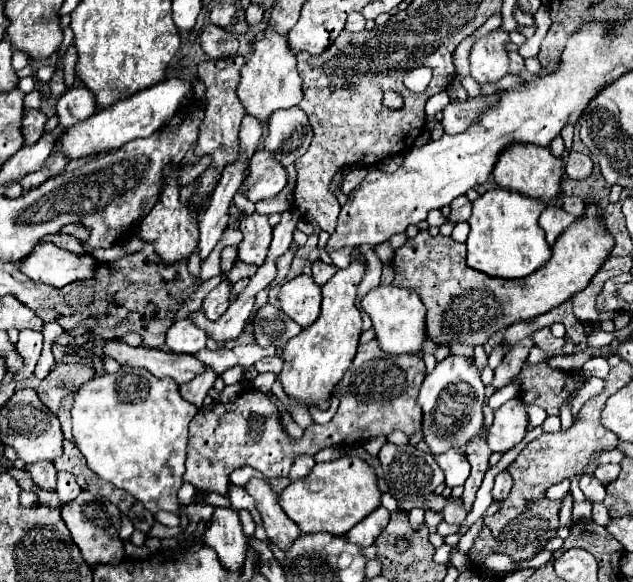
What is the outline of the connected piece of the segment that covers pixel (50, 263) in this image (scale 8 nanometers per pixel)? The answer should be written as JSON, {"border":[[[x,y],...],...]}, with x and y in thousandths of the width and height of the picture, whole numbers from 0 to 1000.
{"border":[[[60,419],[28,457],[54,485],[101,495],[111,485],[148,478],[155,450],[139,436],[126,440],[85,419]]]}

